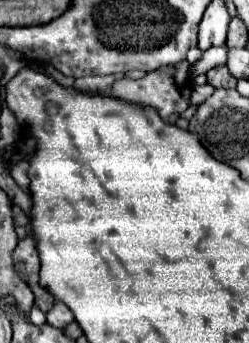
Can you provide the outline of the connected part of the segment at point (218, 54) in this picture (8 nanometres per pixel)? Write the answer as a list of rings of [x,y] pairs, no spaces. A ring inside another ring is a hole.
[[[225,46],[223,48],[211,48],[211,50],[207,50],[207,54],[203,54],[203,58],[195,66],[191,66],[189,78],[195,80],[195,76],[205,74],[207,70],[215,68],[217,64],[225,64],[225,62],[227,62],[227,48]]]

